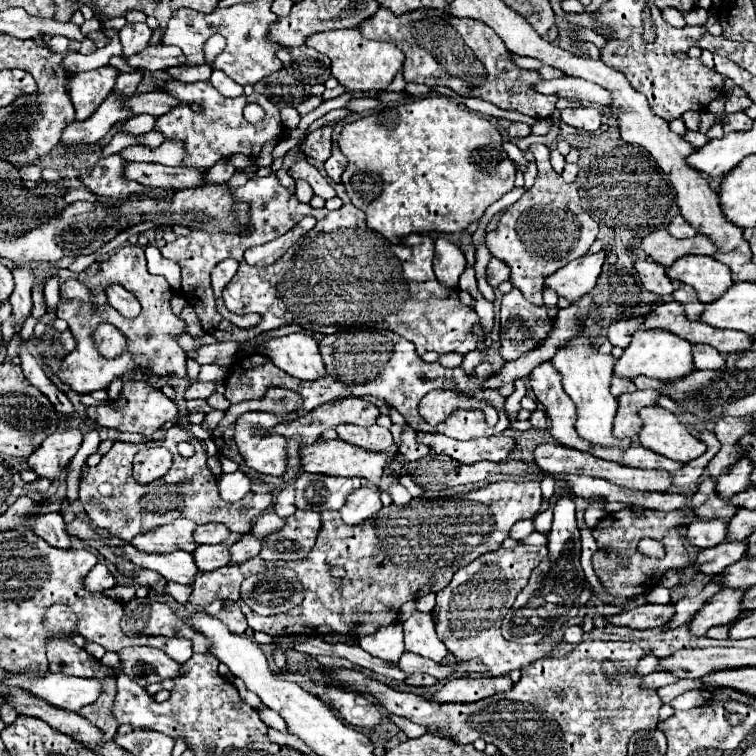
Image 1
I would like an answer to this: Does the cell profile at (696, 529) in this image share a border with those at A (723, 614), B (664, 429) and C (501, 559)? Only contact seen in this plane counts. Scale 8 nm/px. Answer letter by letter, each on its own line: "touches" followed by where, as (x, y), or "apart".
A: apart
B: apart
C: apart

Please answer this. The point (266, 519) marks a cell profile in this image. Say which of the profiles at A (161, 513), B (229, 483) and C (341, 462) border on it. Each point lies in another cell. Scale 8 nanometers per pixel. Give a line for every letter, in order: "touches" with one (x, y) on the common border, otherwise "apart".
A: touches (261, 513)
B: apart
C: apart

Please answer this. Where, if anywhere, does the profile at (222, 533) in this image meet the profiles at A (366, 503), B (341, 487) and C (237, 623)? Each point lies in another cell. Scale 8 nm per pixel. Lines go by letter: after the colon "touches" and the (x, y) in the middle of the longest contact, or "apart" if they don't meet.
A: apart
B: apart
C: apart

